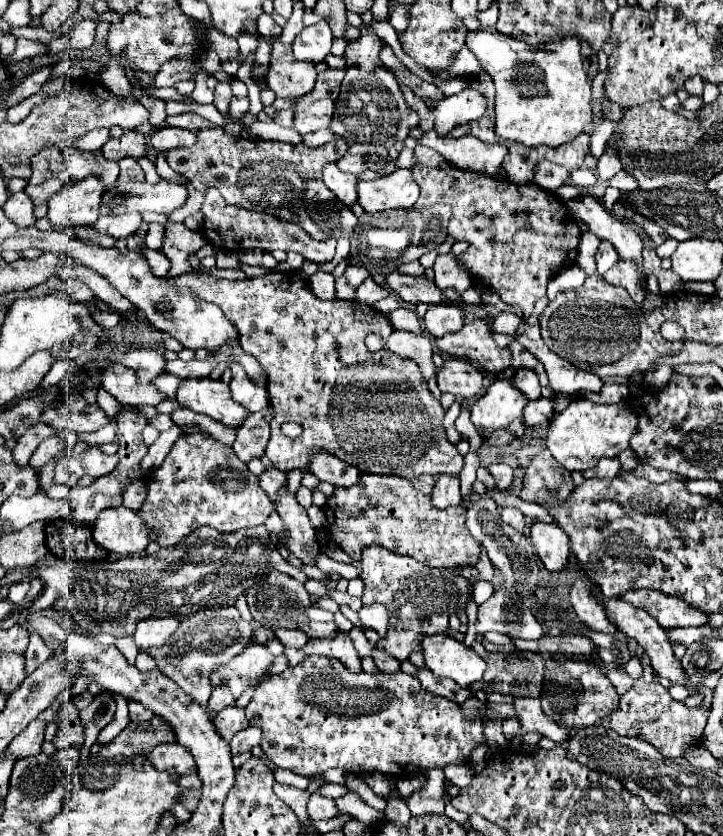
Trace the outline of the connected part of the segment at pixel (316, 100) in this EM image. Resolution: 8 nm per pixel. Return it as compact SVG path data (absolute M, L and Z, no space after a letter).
M327 68L319 72L315 88L309 94L299 98L295 106L295 130L299 134L329 128L343 76L345 76L345 70Z

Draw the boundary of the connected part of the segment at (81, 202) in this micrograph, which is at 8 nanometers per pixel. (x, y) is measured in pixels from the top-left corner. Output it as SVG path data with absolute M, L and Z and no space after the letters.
M91 176L79 180L79 184L69 184L49 200L49 214L53 226L67 228L69 224L93 224L99 218L101 196L107 186L101 178Z

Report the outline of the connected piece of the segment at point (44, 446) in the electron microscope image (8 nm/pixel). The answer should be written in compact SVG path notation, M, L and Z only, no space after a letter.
M53 436L53 438L47 438L47 440L43 440L41 444L39 444L39 448L35 450L35 454L31 456L31 466L33 468L41 468L41 466L45 466L53 456L57 456L59 452L63 452L63 448L65 448L65 442L61 442L61 438L59 436Z

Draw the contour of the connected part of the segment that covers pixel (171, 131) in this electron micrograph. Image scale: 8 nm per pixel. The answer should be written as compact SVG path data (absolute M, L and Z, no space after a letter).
M163 126L151 134L151 146L159 152L167 152L177 146L189 146L191 142L193 142L193 134L189 134L189 130L181 130L181 128Z

